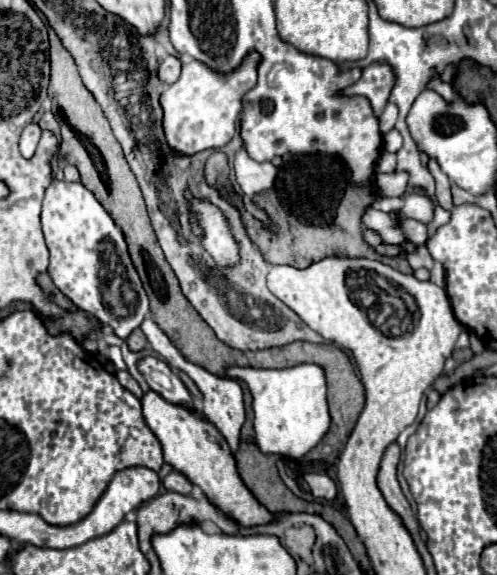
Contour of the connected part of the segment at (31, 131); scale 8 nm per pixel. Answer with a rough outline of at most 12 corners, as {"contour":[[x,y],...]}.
{"contour":[[34,122],[24,128],[20,152],[24,158],[34,154],[40,142],[40,126]]}

